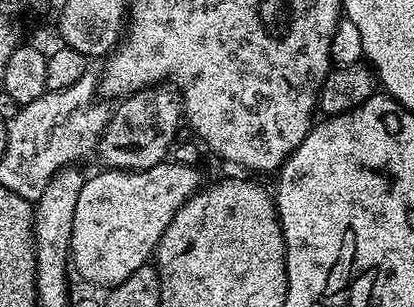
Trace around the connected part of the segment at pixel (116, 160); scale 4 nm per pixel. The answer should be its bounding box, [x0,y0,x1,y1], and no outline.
[96,86,182,171]

